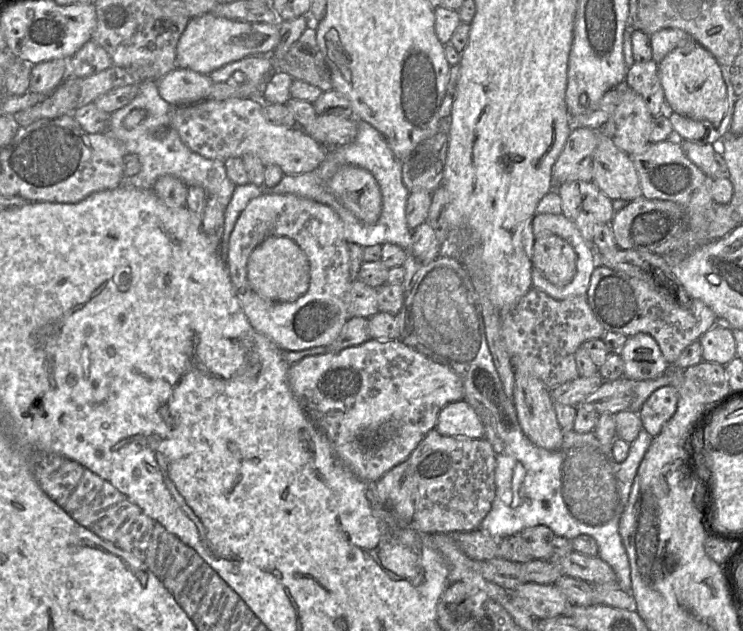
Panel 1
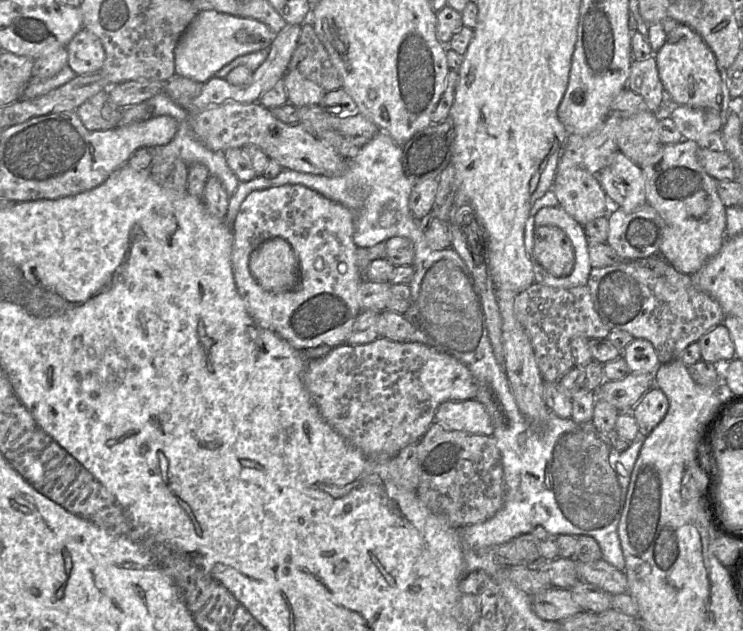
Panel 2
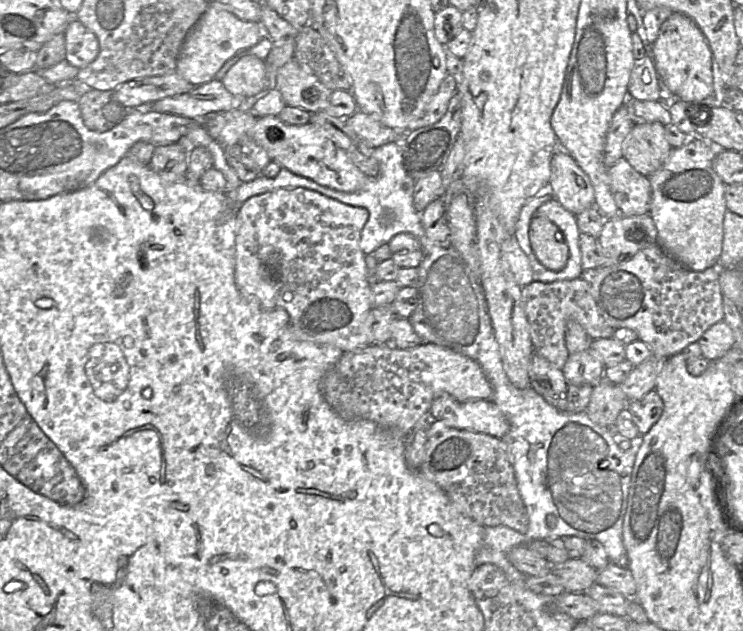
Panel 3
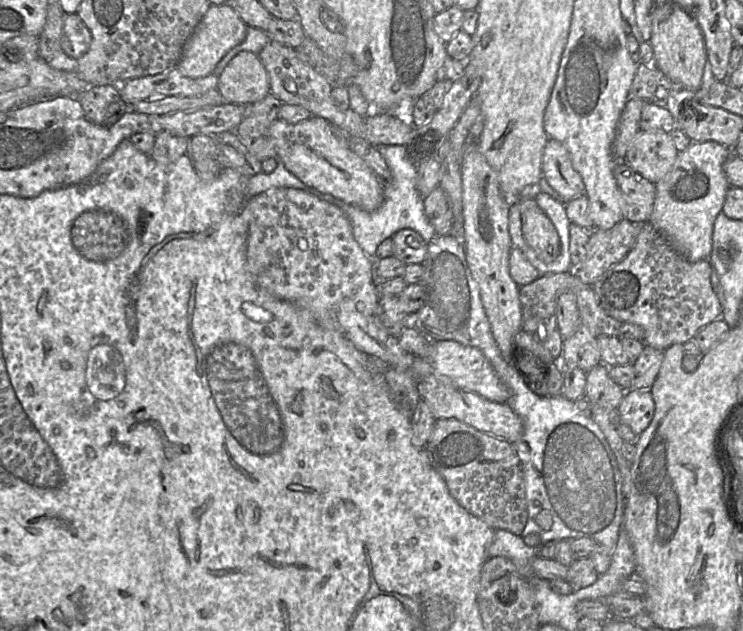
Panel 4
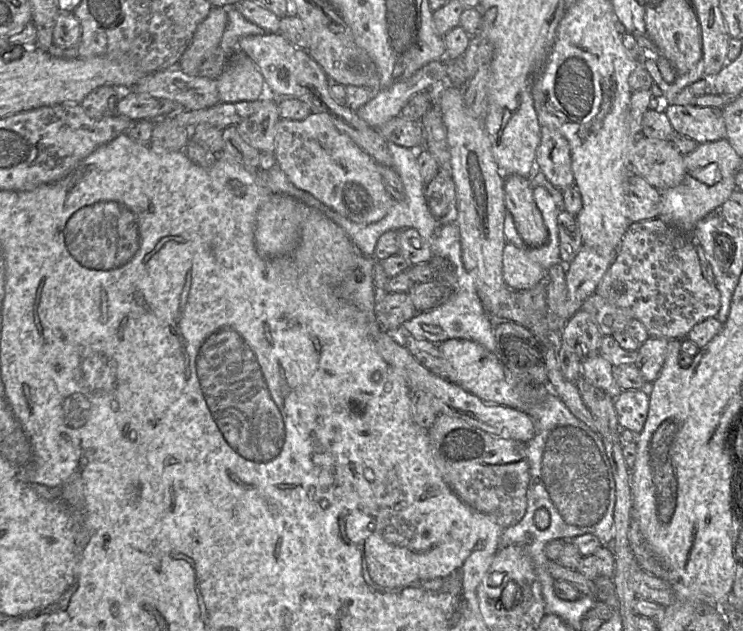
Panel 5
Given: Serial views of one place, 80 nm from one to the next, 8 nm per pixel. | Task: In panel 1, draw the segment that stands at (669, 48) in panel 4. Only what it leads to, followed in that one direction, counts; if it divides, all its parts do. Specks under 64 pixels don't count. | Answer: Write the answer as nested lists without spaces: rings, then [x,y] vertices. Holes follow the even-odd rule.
[[[690,38],[684,45],[668,53],[658,64],[666,108],[695,120],[721,122],[727,107],[727,86],[715,57],[696,40]]]

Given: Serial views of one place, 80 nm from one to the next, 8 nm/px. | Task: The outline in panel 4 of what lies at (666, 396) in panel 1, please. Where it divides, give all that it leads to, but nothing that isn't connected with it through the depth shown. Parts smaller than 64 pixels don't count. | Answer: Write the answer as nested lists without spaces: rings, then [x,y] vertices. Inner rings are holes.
[[[650,389],[626,390],[617,410],[621,423],[628,425],[635,435],[640,435],[649,426],[655,412]]]

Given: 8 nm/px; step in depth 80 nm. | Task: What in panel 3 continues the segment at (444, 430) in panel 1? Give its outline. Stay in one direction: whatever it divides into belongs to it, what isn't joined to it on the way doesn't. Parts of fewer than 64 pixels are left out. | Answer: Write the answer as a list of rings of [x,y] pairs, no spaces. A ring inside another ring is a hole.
[[[441,394],[433,400],[428,415],[449,427],[500,439],[510,429],[507,418],[491,400],[459,401],[449,394]]]

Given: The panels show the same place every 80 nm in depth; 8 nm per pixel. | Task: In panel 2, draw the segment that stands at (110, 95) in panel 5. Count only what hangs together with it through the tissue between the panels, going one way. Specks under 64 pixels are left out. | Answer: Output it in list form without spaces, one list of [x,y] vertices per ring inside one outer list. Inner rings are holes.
[[[105,89],[86,100],[76,112],[88,130],[110,130],[120,125],[123,108],[111,100]]]

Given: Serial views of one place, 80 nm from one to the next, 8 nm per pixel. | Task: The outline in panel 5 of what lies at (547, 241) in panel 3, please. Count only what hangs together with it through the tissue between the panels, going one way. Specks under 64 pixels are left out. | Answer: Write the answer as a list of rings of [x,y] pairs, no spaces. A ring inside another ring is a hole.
[[[511,174],[504,178],[505,206],[519,235],[530,247],[541,247],[548,241],[548,230],[534,197],[529,178]]]

